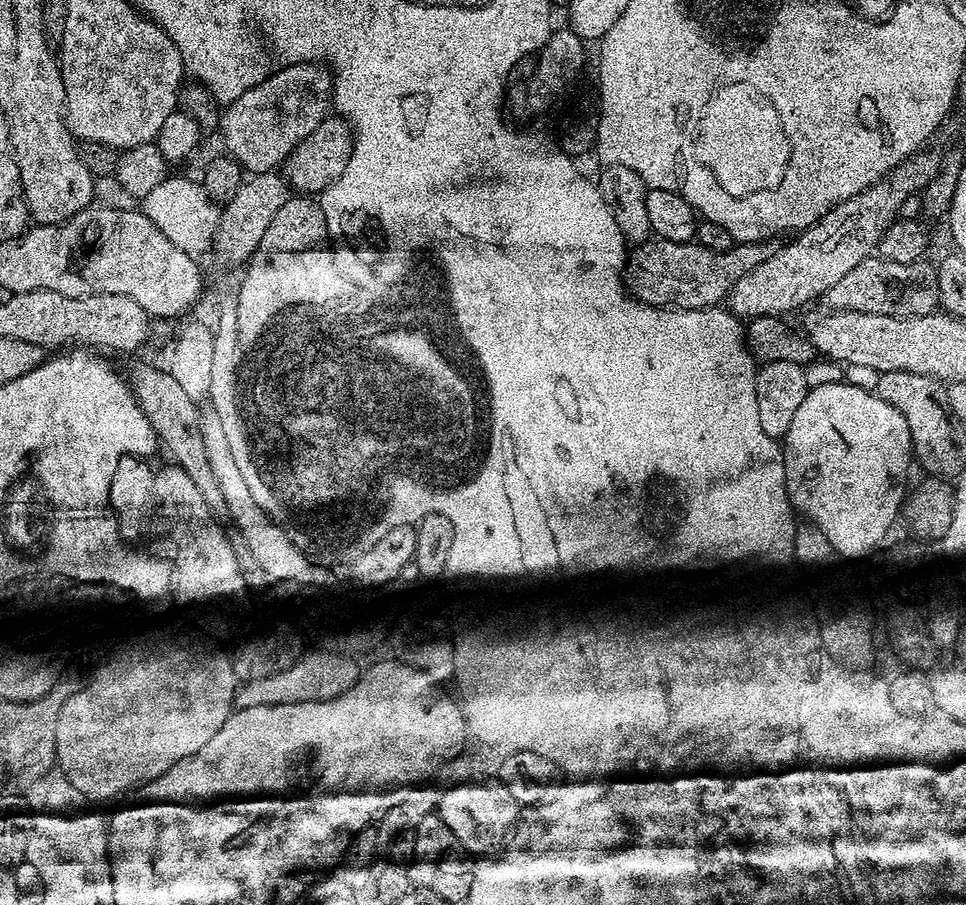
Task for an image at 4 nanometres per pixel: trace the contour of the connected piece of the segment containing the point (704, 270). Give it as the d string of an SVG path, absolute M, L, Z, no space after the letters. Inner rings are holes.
M649 238L642 243L635 245L627 253L622 279L624 287L635 299L644 304L653 304L656 308L714 308L717 307L727 297L728 291L754 266L762 266L770 254L774 254L778 244L775 239L759 240L756 244L733 243L730 250L719 252L718 250L706 250L706 246L689 242L670 242L659 238Z

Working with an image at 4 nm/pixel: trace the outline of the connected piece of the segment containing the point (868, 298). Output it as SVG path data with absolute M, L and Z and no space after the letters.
M879 254L867 256L862 262L858 262L858 266L854 266L854 270L849 270L847 274L835 284L830 286L830 290L826 294L827 307L838 312L865 312L866 314L886 314L887 316L921 316L922 314L930 314L937 311L940 299L938 298L938 278L936 277L936 264L930 262L927 264L927 259L921 258L914 262L894 262L893 260L886 260Z

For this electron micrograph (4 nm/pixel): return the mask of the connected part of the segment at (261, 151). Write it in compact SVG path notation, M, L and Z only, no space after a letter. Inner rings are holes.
M301 62L277 67L262 83L234 98L234 102L221 111L218 133L224 139L223 151L238 161L241 169L248 174L279 169L298 142L302 142L302 138L306 138L306 134L310 134L310 130L318 127L329 115L331 90L332 73L323 63Z

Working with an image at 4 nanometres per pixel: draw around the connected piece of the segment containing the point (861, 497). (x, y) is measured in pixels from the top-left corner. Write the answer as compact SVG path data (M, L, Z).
M847 382L809 387L806 398L802 398L802 406L798 406L798 411L794 413L794 419L790 422L790 430L786 430L786 434L782 438L782 451L784 454L784 477L788 483L788 494L793 505L799 509L800 507L805 508L812 515L809 517L823 529L830 538L830 542L834 542L834 546L845 558L856 558L852 556L860 556L863 552L870 551L875 544L882 543L881 545L883 545L885 543L884 535L891 530L896 515L899 512L901 515L902 501L906 496L904 483L908 480L908 467L914 464L910 426L906 424L906 418L894 405L876 395L875 391Z

